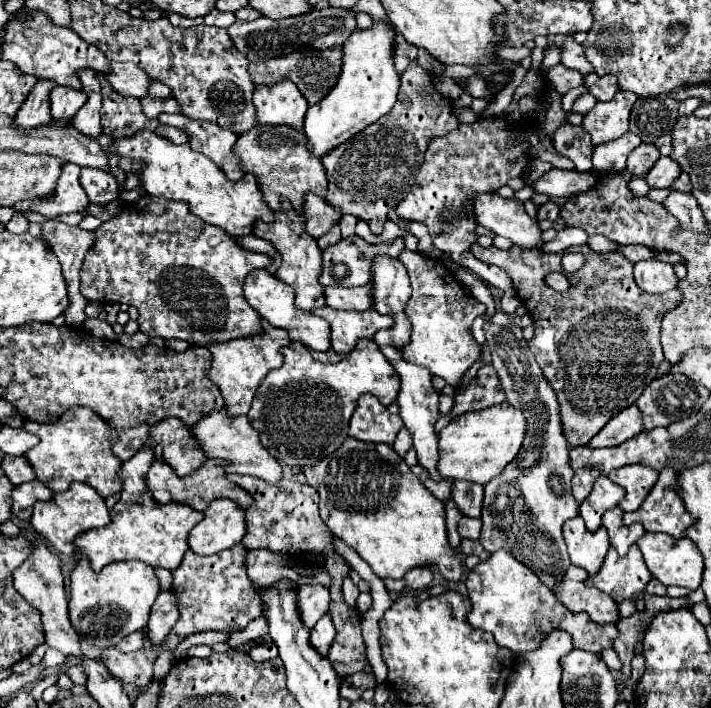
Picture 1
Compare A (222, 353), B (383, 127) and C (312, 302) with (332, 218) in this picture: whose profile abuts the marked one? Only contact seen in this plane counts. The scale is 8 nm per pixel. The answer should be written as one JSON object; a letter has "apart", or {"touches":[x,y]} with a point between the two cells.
{"A":"apart","B":{"touches":[334,205]},"C":{"touches":[305,228]}}

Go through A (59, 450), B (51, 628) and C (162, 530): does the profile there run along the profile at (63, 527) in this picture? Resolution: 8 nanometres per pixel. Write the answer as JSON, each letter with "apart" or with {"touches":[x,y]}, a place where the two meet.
{"A":{"touches":[85,484]},"B":{"touches":[44,541]},"C":{"touches":[90,530]}}

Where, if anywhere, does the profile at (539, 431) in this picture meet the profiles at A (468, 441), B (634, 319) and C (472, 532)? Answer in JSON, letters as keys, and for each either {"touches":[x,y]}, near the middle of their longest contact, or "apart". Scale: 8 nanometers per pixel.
{"A":{"touches":[521,443]},"B":{"touches":[553,392]},"C":{"touches":[481,528]}}

